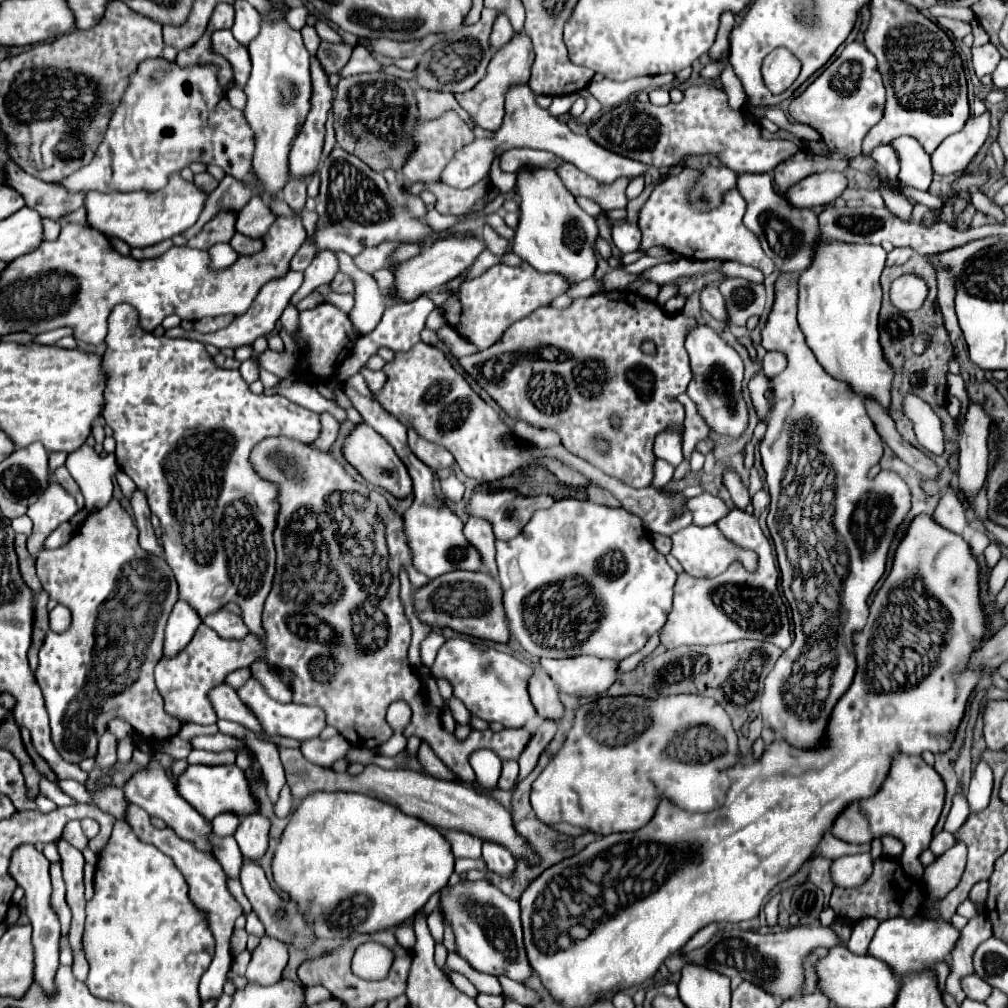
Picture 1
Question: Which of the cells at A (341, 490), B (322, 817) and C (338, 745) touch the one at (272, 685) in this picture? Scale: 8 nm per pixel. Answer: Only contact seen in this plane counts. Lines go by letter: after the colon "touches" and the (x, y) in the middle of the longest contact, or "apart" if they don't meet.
A: touches (266, 663)
B: apart
C: apart

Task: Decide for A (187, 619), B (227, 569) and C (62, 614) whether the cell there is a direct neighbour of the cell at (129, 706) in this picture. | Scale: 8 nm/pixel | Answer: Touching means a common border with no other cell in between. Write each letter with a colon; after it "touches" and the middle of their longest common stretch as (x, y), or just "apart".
A: touches (166, 626)
B: touches (173, 575)
C: touches (71, 619)

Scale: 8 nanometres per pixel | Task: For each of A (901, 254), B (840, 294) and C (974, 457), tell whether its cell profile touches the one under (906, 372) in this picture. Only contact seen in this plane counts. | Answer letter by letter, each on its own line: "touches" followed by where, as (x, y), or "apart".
A: touches (900, 264)
B: touches (881, 343)
C: touches (958, 437)

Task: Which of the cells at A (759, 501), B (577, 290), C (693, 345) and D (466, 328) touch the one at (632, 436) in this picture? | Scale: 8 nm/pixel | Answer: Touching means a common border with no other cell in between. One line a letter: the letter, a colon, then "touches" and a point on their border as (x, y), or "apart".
A: apart
B: touches (589, 295)
C: touches (688, 357)
D: touches (511, 324)

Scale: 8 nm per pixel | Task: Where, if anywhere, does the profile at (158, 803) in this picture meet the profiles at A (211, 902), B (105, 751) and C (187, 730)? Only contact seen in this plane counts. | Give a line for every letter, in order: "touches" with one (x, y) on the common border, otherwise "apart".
A: touches (188, 839)
B: apart
C: apart

